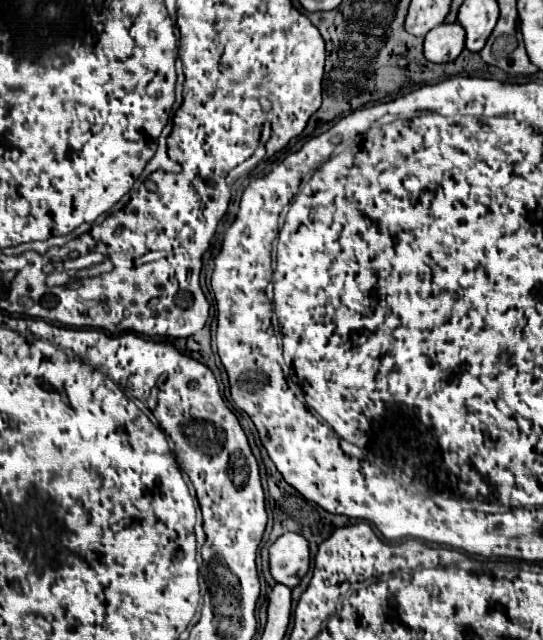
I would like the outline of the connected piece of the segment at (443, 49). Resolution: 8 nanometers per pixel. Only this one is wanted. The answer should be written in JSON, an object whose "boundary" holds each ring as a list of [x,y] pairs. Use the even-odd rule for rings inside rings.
{"boundary":[[[442,23],[424,37],[424,57],[432,63],[450,63],[464,49],[464,29],[460,23]]]}

